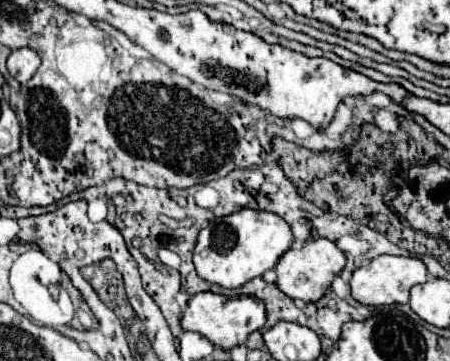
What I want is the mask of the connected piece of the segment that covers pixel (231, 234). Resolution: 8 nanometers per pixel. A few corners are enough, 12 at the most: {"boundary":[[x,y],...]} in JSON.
{"boundary":[[242,209],[200,231],[194,265],[234,289],[292,247],[282,217]]}

